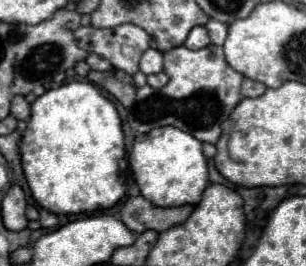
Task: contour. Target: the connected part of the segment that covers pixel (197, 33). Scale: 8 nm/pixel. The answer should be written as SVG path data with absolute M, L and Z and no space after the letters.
M195 26L195 28L189 32L189 36L187 36L187 40L185 40L185 46L187 46L189 50L199 50L199 48L209 46L207 28L205 28L205 26Z

